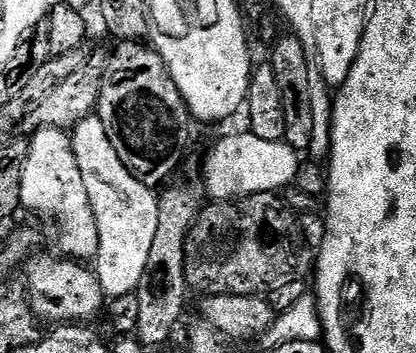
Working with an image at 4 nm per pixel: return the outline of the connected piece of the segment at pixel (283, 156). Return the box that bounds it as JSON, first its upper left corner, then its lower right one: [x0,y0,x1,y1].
[204,133,300,201]

